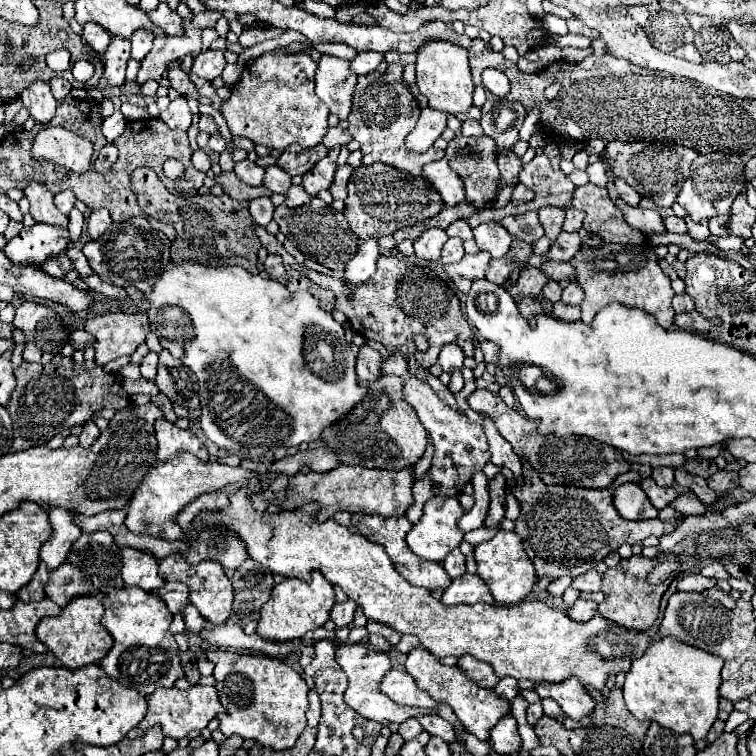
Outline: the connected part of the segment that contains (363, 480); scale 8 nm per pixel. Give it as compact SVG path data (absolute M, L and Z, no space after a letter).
M338 466L326 474L308 472L290 476L286 498L278 502L282 510L302 508L304 504L318 502L320 510L316 514L318 522L324 522L334 516L338 510L346 512L362 512L362 514L380 514L380 516L402 516L406 514L408 506L412 504L412 484L414 476L410 468L392 472L392 470L370 470L364 466Z

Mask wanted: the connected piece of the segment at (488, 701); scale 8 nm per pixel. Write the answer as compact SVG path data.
M414 648L408 654L406 670L408 670L410 676L414 676L418 688L428 692L436 702L448 704L454 710L454 714L458 716L458 720L466 726L466 730L470 734L474 734L476 738L480 738L480 740L488 740L490 730L496 726L496 722L500 718L504 718L506 714L510 714L508 698L496 696L494 690L490 690L490 688L480 688L476 682L466 678L464 672L460 672L456 666L440 664L432 654L428 654L422 648Z

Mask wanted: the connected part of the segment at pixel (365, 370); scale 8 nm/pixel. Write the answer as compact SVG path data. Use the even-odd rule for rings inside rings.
M364 344L360 348L360 354L358 354L358 362L356 362L356 372L358 372L358 378L360 380L378 380L382 376L382 356L370 348L368 344Z

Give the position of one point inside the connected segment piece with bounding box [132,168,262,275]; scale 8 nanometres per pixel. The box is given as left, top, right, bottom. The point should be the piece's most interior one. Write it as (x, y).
(209, 230)

